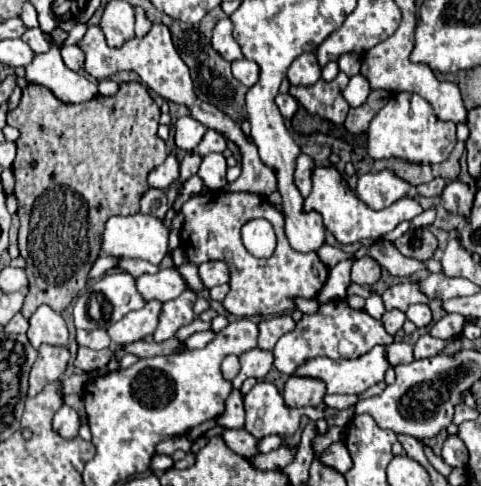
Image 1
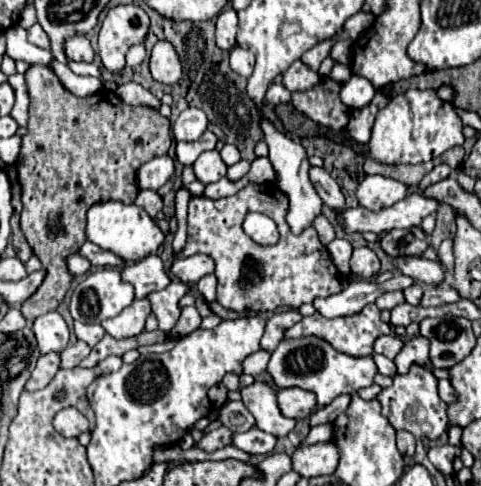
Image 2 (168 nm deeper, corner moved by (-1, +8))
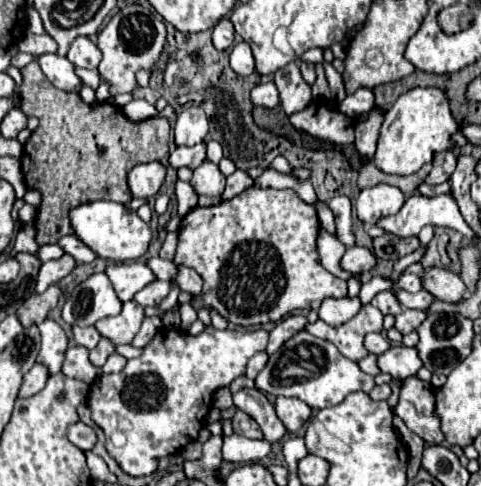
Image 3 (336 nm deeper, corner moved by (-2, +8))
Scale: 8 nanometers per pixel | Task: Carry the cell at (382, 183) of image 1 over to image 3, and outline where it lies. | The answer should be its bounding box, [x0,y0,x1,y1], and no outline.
[355,184,405,224]

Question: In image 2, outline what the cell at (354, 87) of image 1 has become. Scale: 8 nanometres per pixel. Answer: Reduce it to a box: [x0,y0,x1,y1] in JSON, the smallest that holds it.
[340,74,374,108]

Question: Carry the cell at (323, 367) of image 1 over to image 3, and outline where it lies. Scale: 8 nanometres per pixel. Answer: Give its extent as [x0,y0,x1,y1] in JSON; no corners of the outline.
[255,330,375,408]

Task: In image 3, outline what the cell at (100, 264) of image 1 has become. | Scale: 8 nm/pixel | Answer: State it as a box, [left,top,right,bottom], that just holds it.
[37,244,63,262]

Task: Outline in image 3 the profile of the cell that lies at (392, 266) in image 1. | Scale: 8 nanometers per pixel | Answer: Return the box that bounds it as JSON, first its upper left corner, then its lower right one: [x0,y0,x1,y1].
[423,268,465,304]

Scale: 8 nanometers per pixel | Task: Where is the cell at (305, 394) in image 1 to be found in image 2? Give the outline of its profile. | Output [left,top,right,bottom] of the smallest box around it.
[278,388,316,420]

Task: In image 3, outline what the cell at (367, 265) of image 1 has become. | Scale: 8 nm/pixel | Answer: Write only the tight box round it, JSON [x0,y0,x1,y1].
[339,246,375,274]

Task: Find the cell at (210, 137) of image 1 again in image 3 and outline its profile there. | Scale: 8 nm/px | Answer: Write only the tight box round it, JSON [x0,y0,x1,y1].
[169,142,205,170]

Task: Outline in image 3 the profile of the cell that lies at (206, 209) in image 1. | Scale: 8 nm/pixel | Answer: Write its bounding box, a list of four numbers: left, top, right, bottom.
[173,188,347,326]

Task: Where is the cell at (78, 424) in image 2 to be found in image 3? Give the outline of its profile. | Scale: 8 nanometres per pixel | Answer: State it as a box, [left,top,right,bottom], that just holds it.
[69,422,97,452]

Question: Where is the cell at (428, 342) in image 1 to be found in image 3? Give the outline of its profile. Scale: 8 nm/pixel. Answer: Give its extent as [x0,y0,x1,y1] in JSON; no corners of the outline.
[377,346,423,380]

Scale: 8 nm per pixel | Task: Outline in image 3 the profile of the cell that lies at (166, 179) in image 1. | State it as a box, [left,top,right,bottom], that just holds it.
[127,162,165,198]

